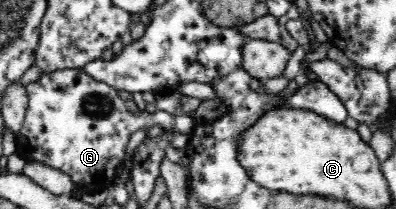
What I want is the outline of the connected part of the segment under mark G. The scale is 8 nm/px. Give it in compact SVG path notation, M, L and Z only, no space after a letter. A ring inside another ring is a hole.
M60 69L50 74L41 74L36 82L30 82L25 88L29 97L28 110L22 128L16 134L18 154L27 161L40 162L68 174L78 191L106 190L112 184L112 180L122 170L124 148L126 144L130 144L128 138L134 130L160 124L164 131L188 134L188 130L192 130L192 122L195 122L189 115L173 115L164 110L154 114L146 112L140 116L132 116L126 109L124 100L118 96L118 91L108 84L96 81L83 69Z

